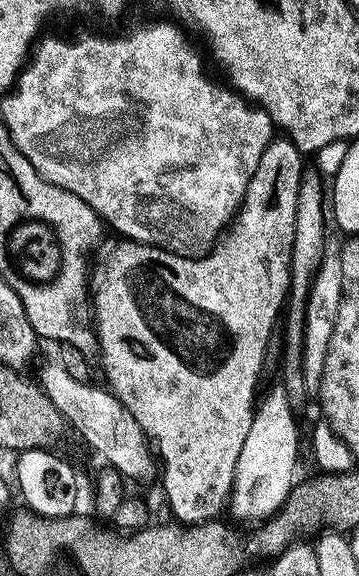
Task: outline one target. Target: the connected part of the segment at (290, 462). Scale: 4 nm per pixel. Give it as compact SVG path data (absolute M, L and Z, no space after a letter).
M290 335L282 336L282 359L280 362L282 386L274 388L257 405L252 430L248 434L248 442L244 442L244 450L240 450L240 462L236 466L234 493L230 495L229 515L238 520L273 520L278 512L285 509L289 496L296 485L298 472L298 447L302 444L302 436L298 433L298 420L294 417L295 405L290 402Z

